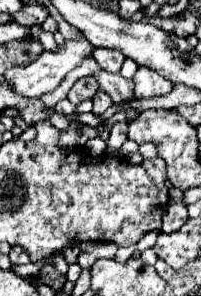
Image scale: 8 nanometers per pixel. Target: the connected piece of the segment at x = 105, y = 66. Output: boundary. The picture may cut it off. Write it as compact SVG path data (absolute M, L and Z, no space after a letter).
M98 48L92 52L92 56L102 66L102 70L106 70L106 72L120 72L122 62L124 62L124 56L120 52L108 50L108 48Z

